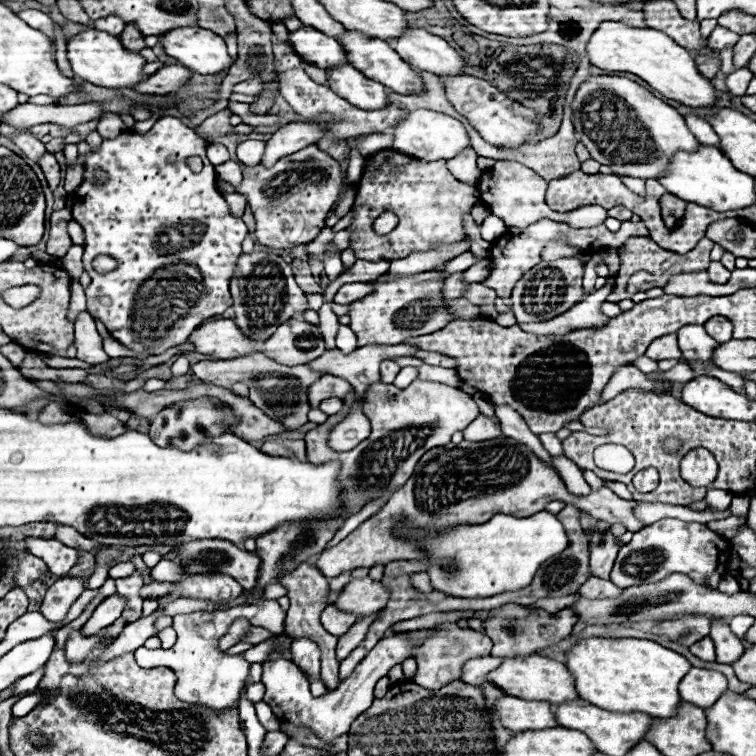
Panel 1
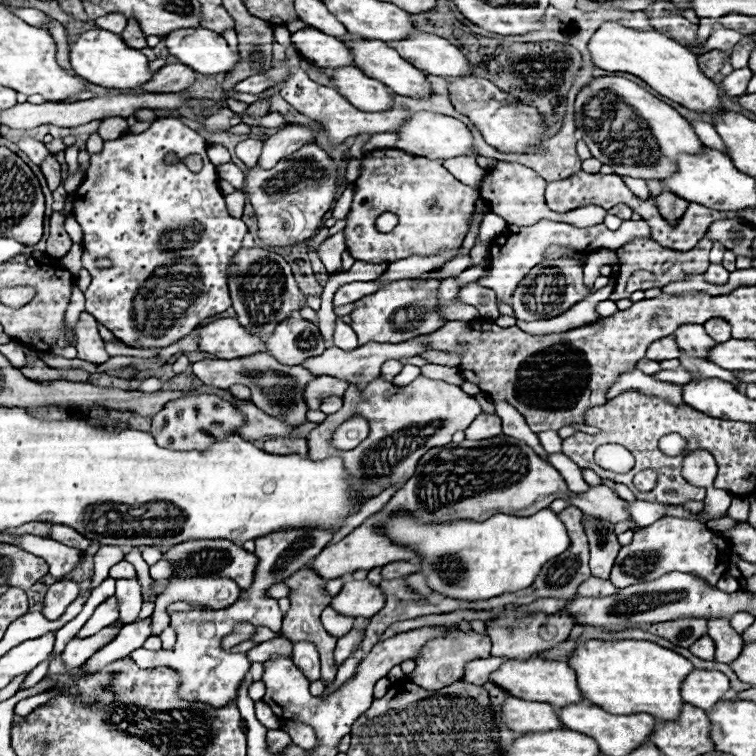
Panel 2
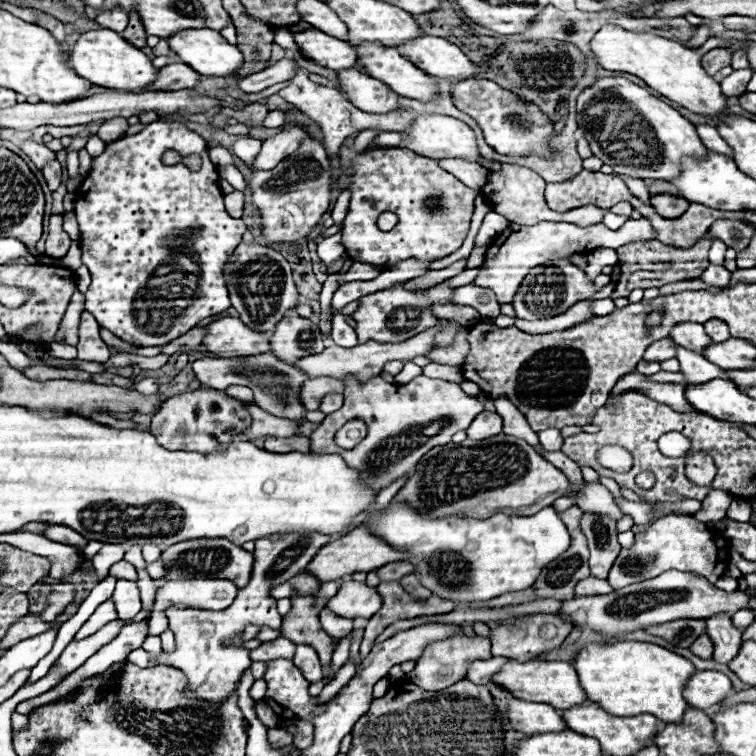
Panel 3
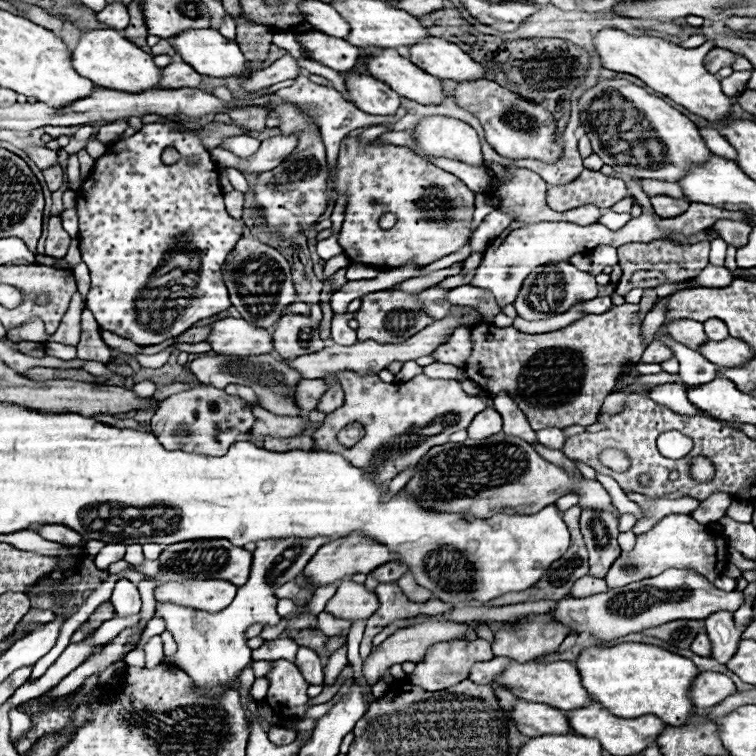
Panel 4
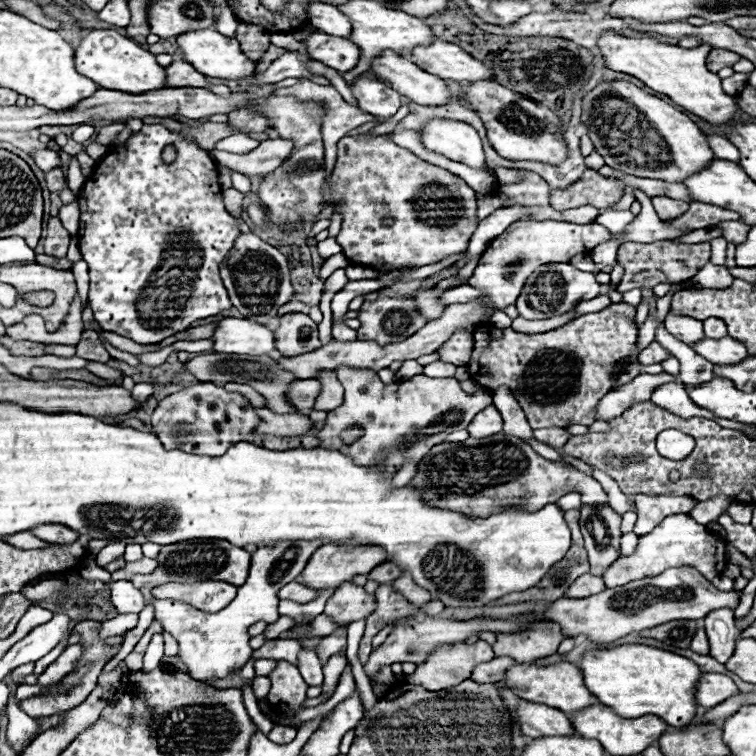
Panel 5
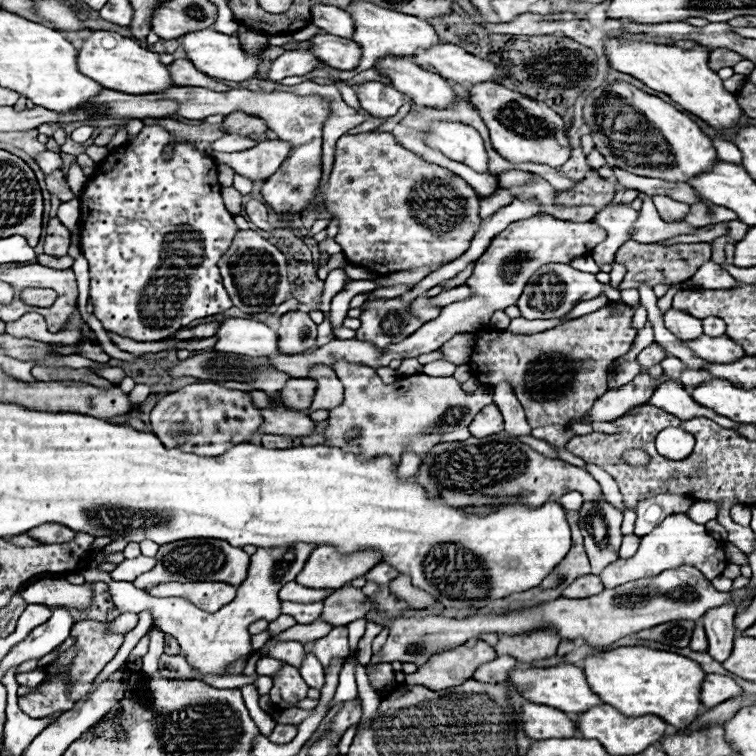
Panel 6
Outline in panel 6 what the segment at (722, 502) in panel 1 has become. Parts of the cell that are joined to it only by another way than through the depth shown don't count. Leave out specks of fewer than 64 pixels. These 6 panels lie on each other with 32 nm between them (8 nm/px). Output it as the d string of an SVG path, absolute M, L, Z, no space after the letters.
M694 502L694 506L686 512L688 518L692 518L698 524L706 524L710 520L716 520L720 506L716 502Z

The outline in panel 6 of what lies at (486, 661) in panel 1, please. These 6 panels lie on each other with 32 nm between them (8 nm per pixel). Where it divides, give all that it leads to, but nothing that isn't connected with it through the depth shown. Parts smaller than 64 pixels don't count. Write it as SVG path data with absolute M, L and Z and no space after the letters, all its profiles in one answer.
M498 656L496 660L478 666L472 678L478 680L478 682L498 684L498 682L504 682L504 680L508 678L508 672L510 672L514 666L518 666L518 660L516 660L516 658L512 658L512 656Z

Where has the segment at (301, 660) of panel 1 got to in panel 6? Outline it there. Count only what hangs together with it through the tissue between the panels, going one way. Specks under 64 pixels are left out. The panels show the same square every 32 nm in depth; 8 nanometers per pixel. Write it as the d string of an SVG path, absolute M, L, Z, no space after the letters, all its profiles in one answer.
M312 652L304 654L302 666L300 666L300 674L306 680L308 686L312 688L322 688L324 686L324 672L322 672L322 664L318 662L318 658Z

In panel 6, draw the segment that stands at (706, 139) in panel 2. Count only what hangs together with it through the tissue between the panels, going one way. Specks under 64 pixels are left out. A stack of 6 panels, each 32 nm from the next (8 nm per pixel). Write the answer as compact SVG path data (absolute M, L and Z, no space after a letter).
M712 138L712 146L716 148L716 154L718 154L718 160L726 160L726 162L732 162L732 164L740 164L740 150L728 142L728 140L722 140L722 138Z

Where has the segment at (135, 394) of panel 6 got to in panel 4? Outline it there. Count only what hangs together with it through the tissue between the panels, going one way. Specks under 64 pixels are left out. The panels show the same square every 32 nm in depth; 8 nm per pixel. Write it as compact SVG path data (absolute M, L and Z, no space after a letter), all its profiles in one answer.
M144 380L144 382L138 382L138 384L134 384L134 388L132 388L136 394L140 394L142 398L148 398L148 396L152 396L154 392L156 392L156 384L152 382L152 380Z

